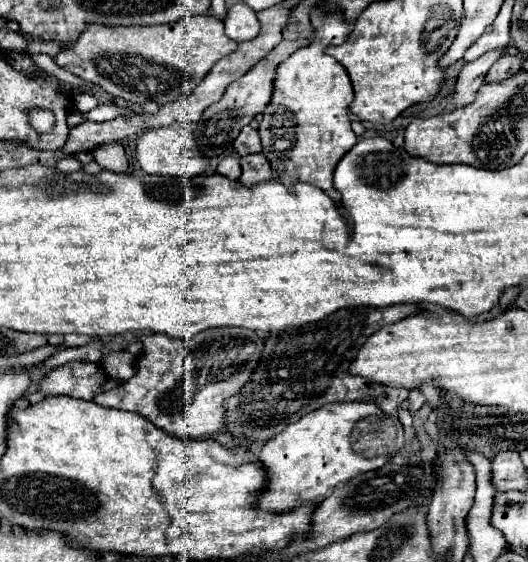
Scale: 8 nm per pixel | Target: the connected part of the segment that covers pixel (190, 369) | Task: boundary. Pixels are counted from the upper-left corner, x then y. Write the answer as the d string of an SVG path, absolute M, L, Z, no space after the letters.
M211 328L199 332L189 340L177 340L165 334L149 334L143 336L141 342L143 342L143 352L137 362L137 374L129 378L125 384L105 394L97 394L95 402L107 408L119 408L141 414L157 428L165 430L169 436L175 438L199 438L207 432L223 430L223 418L225 418L223 400L229 398L233 392L241 390L241 384L245 384L245 380L249 380L253 372L249 368L257 364L263 350L263 340L257 336L255 330L247 330L247 328Z

